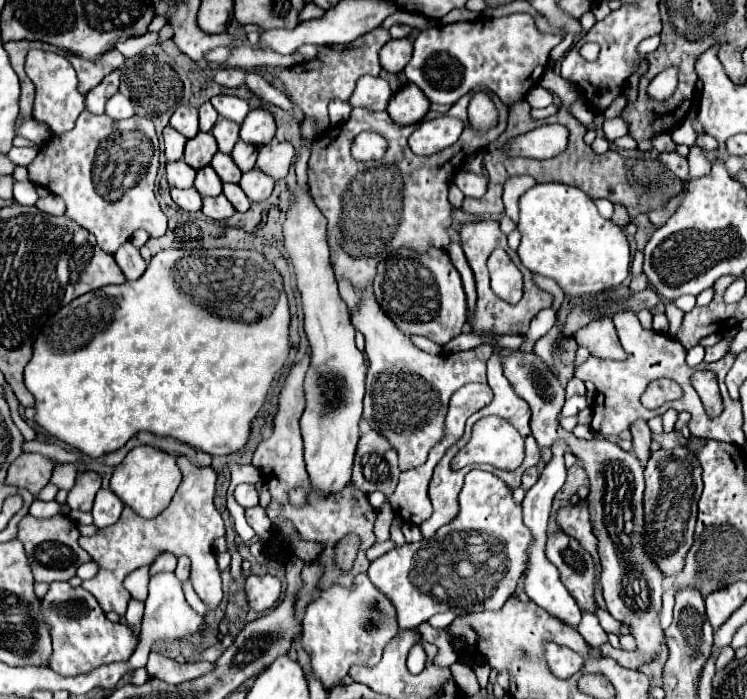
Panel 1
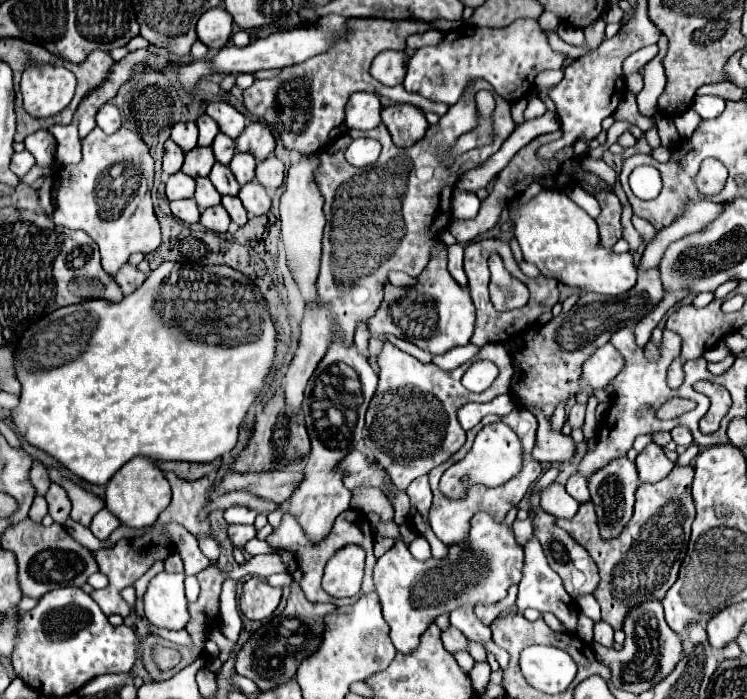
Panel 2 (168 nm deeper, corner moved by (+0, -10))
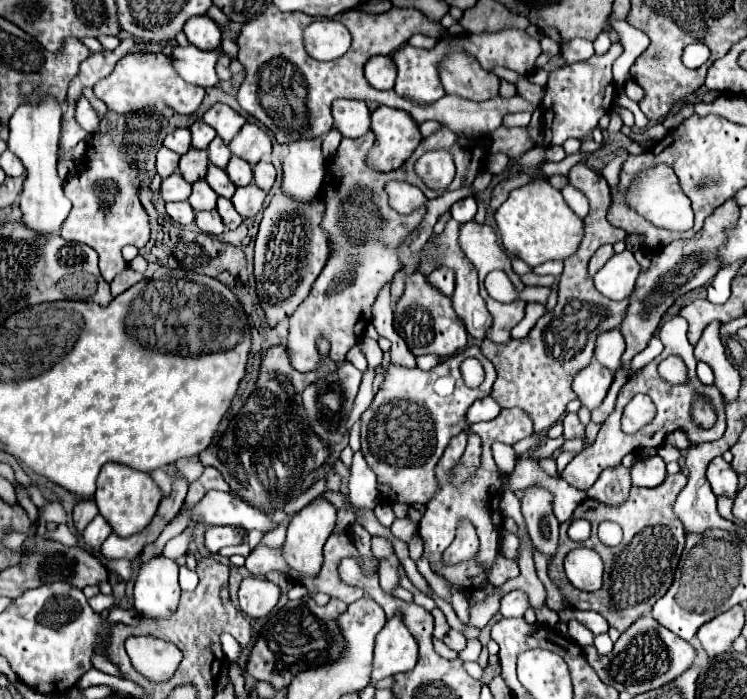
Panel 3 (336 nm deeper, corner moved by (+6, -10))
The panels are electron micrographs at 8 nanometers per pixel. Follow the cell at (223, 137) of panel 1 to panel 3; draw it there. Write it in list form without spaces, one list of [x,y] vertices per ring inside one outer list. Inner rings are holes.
[[[216,136],[216,138],[210,142],[210,146],[208,146],[208,158],[210,158],[210,162],[216,164],[218,168],[226,168],[230,156],[232,156],[232,154],[230,154],[228,146]]]

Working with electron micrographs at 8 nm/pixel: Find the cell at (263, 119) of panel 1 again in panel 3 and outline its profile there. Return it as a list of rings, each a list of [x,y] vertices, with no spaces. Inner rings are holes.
[[[244,124],[242,130],[234,136],[234,140],[228,144],[228,148],[232,150],[234,156],[254,166],[266,154],[272,152],[272,142],[270,142],[270,136],[256,124]]]

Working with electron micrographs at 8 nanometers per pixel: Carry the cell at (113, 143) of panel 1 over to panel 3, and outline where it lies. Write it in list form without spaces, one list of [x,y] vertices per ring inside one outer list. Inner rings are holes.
[[[96,132],[86,140],[86,156],[78,172],[64,182],[64,194],[72,202],[72,212],[66,218],[60,234],[66,240],[76,240],[92,246],[100,256],[100,272],[106,282],[112,282],[128,262],[120,250],[126,244],[144,246],[150,240],[148,214],[138,200],[138,170],[124,158],[124,150],[112,142],[108,134]]]

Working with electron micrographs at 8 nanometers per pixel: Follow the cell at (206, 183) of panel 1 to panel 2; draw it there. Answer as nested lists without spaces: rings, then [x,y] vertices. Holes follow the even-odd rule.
[[[200,178],[196,180],[196,194],[194,194],[200,210],[206,210],[210,206],[218,206],[222,196],[216,192],[216,188],[212,188],[210,178]]]

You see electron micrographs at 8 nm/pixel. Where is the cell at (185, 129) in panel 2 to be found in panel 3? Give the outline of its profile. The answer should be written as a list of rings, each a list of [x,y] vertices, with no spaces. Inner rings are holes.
[[[176,128],[164,138],[164,146],[170,148],[176,154],[184,154],[190,150],[190,130],[188,128]]]

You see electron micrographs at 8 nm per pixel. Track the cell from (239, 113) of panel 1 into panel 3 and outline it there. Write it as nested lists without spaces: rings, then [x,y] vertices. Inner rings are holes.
[[[214,104],[202,118],[208,126],[216,130],[216,134],[224,140],[224,144],[230,144],[230,140],[240,132],[240,128],[246,124],[246,120],[232,110],[226,104]]]

